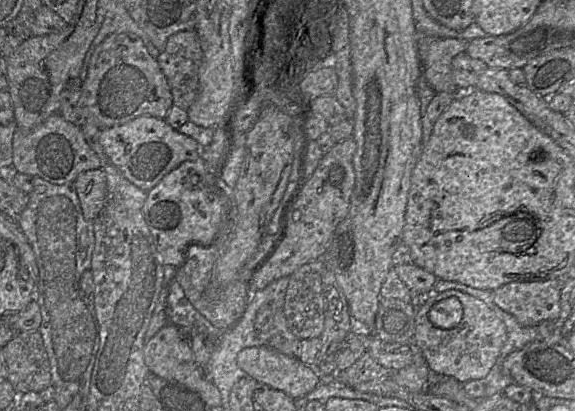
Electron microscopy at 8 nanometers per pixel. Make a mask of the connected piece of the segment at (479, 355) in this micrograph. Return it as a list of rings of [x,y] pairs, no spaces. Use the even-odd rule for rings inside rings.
[[[448,290],[431,293],[423,298],[415,316],[414,341],[431,372],[466,383],[484,379],[489,374],[506,342],[506,327],[483,301],[458,290]],[[449,297],[456,297],[461,302],[463,316],[456,327],[444,330],[431,323],[429,311],[435,304]]]

